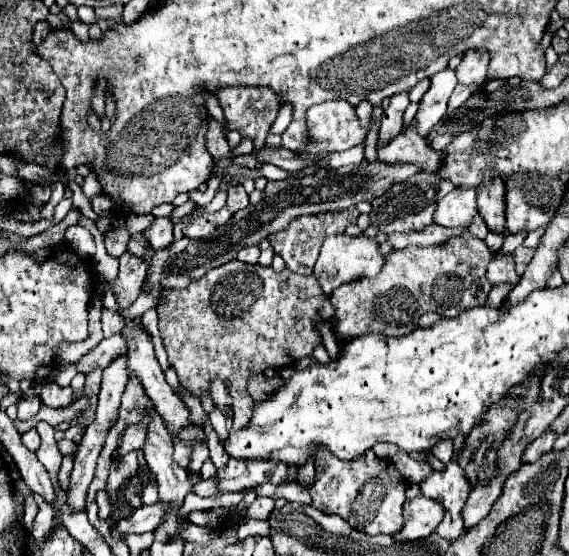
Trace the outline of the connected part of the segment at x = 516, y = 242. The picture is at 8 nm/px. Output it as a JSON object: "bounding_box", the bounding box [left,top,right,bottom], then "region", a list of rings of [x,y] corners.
{"bounding_box":[501,234,527,254],"region":[[[509,234],[509,236],[505,238],[505,244],[503,244],[501,252],[503,252],[503,254],[511,254],[517,246],[521,246],[521,244],[523,244],[525,236],[527,236],[527,234]]]}

